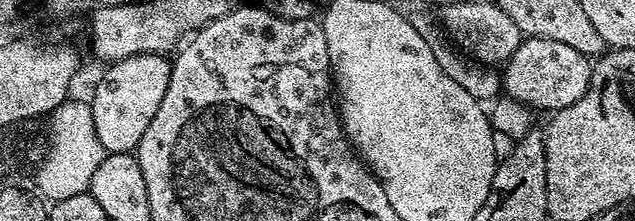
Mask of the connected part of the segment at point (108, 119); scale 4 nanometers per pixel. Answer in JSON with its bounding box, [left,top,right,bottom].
[89,54,172,154]

